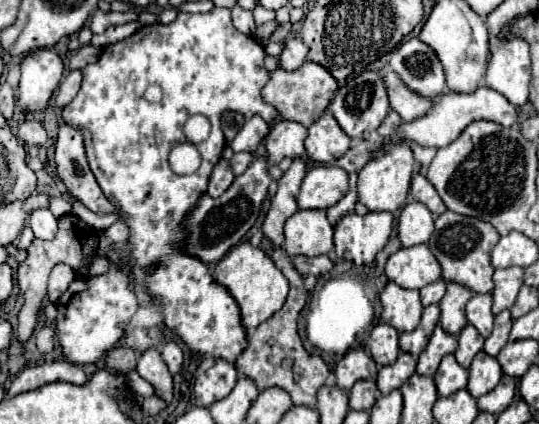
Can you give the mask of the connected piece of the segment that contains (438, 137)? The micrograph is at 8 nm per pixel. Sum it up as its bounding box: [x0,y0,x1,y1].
[379,86,517,152]

